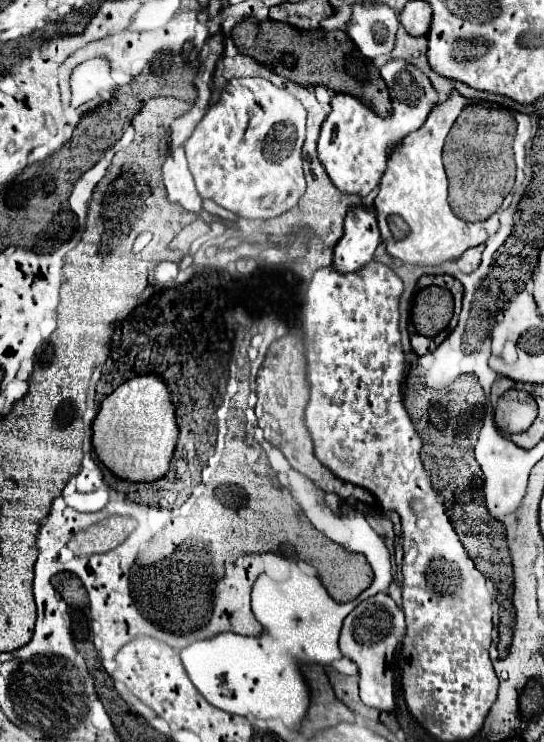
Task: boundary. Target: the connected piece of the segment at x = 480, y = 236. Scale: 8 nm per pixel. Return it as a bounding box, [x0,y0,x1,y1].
[374,91,498,265]

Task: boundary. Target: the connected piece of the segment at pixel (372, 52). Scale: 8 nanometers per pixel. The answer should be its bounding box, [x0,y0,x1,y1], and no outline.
[346,5,398,59]

